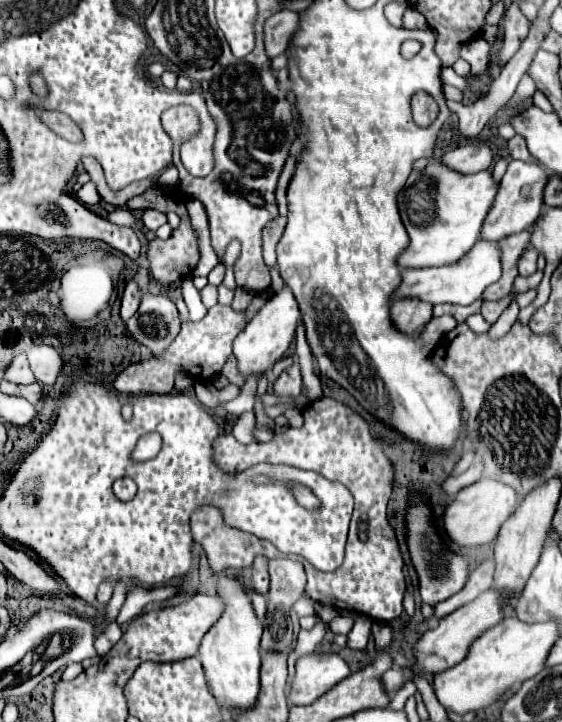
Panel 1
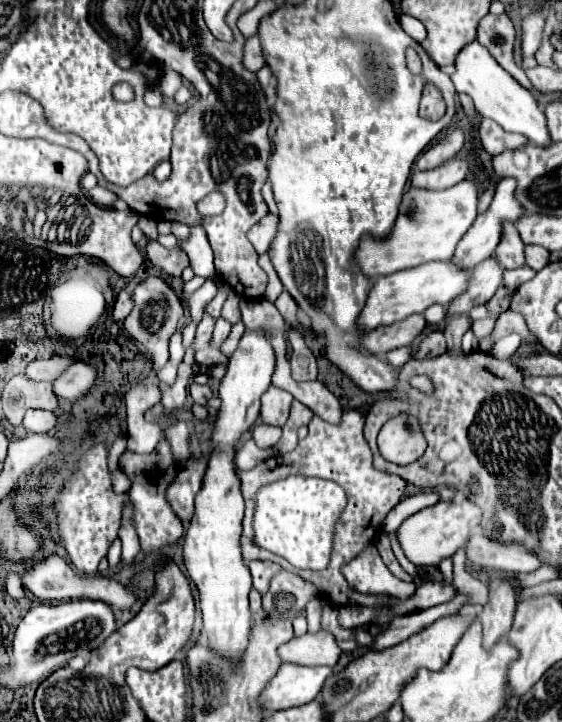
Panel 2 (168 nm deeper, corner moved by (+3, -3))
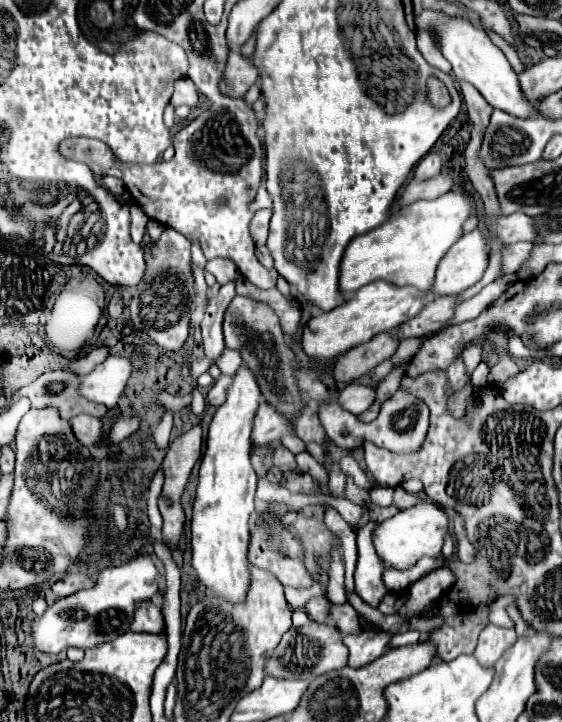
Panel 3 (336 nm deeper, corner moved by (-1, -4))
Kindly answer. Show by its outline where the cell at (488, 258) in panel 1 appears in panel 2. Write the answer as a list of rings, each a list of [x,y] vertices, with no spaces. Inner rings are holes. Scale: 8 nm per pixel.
[[[448,261],[426,263],[420,267],[396,271],[392,275],[376,277],[376,281],[368,293],[366,305],[364,305],[362,313],[358,315],[358,325],[366,333],[380,325],[392,325],[410,315],[424,313],[432,303],[442,303],[446,307],[446,303],[450,303],[456,295],[460,295],[464,291],[464,287],[468,287],[468,279],[470,279],[470,271],[460,271],[458,267],[452,267],[452,263],[448,263]]]

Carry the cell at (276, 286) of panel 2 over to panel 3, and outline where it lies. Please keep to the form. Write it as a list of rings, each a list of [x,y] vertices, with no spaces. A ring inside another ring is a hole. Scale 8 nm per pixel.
[[[236,296],[224,314],[224,340],[228,348],[242,352],[244,364],[252,368],[252,372],[258,378],[264,400],[270,402],[284,416],[290,416],[292,420],[302,408],[302,402],[300,402],[300,392],[292,376],[294,354],[284,342],[284,332],[280,328],[276,312],[268,304],[244,306],[244,298]]]

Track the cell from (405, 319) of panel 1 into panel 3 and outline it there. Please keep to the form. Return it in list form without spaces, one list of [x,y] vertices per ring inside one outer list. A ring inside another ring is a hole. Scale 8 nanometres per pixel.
[[[380,332],[372,340],[350,348],[344,356],[340,356],[334,378],[340,382],[350,382],[354,378],[364,376],[368,370],[376,368],[382,360],[388,360],[394,356],[400,340],[394,332]]]

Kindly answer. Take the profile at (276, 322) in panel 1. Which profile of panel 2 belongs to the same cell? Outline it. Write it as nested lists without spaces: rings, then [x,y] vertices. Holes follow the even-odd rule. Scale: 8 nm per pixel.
[[[246,331],[238,343],[238,349],[228,361],[228,371],[218,387],[222,405],[218,409],[212,429],[212,455],[208,459],[202,489],[196,495],[196,511],[184,537],[184,565],[190,579],[198,587],[206,643],[214,651],[220,651],[220,655],[228,655],[236,661],[242,657],[244,647],[248,645],[248,633],[252,625],[252,615],[248,607],[252,575],[242,559],[240,547],[244,499],[240,491],[240,479],[234,467],[234,455],[242,435],[250,431],[258,421],[260,397],[270,387],[274,361],[276,359],[272,347],[264,333]]]

